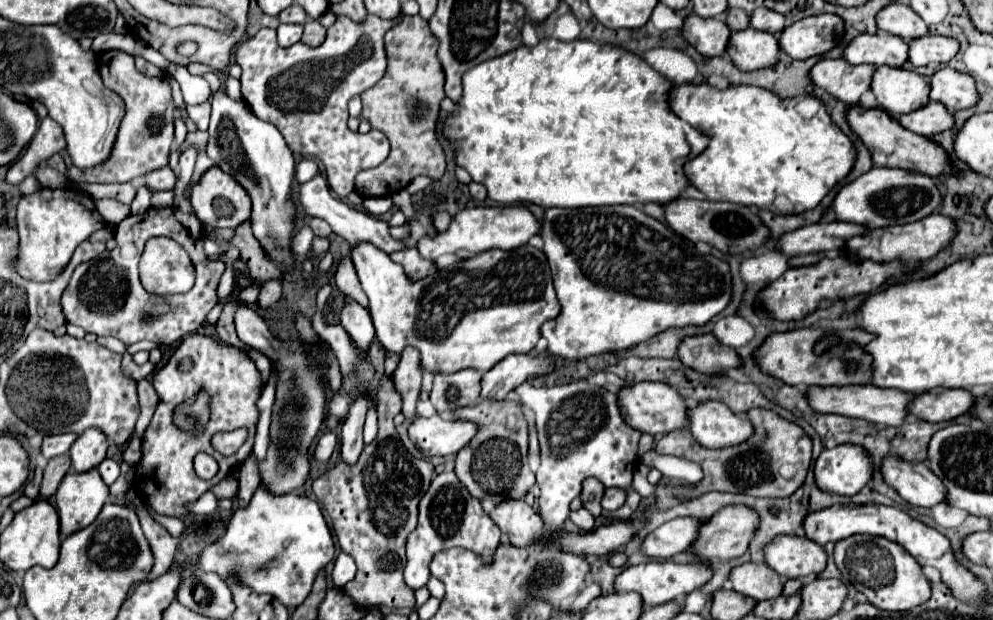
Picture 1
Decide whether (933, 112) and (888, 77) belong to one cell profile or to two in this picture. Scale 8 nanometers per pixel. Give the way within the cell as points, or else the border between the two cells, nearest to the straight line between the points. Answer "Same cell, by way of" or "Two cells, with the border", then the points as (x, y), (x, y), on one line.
Two cells, with the border (898, 117), (903, 114), (914, 112), (915, 110), (918, 110), (919, 108), (926, 106), (927, 102), (930, 100)

